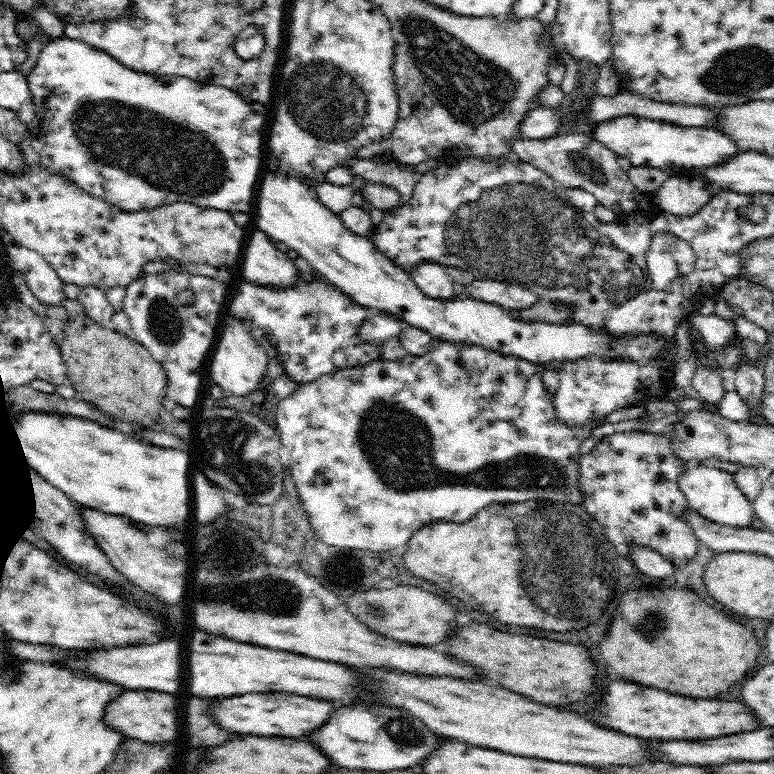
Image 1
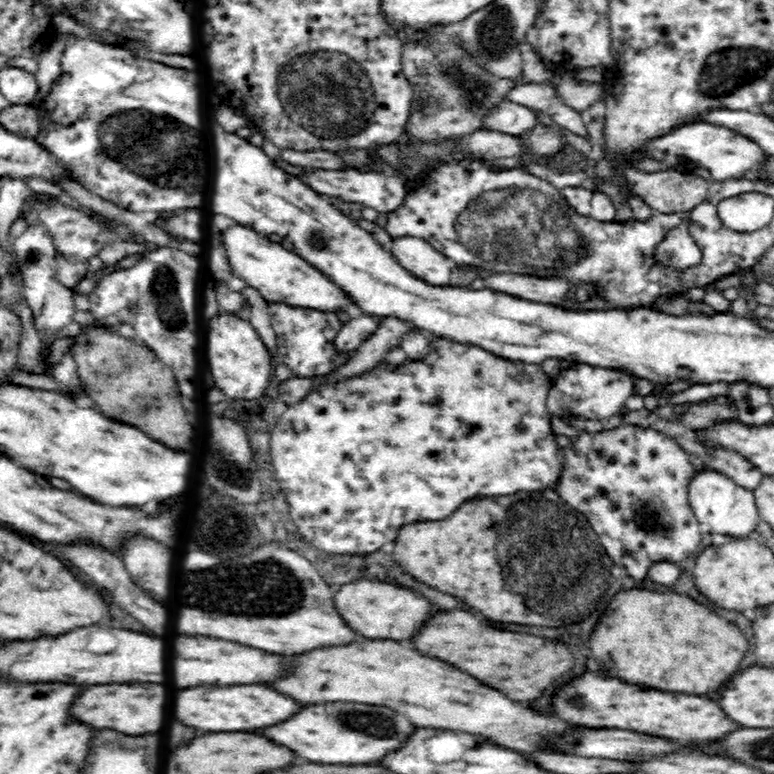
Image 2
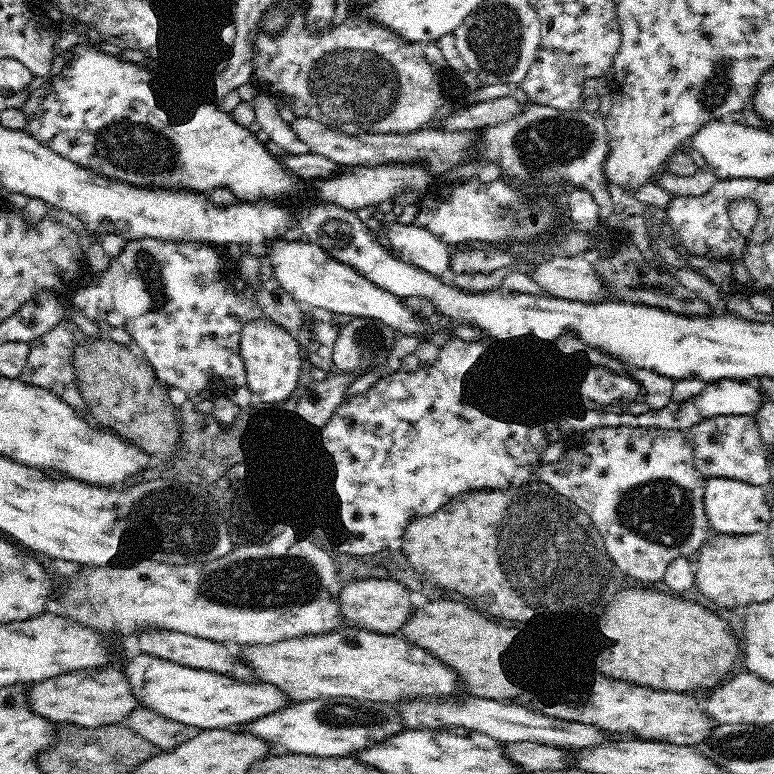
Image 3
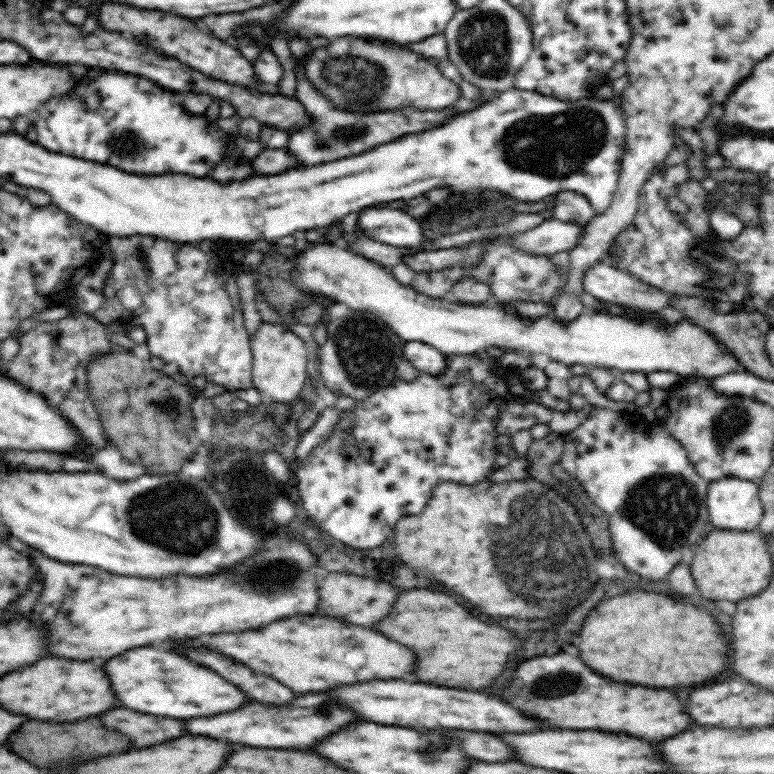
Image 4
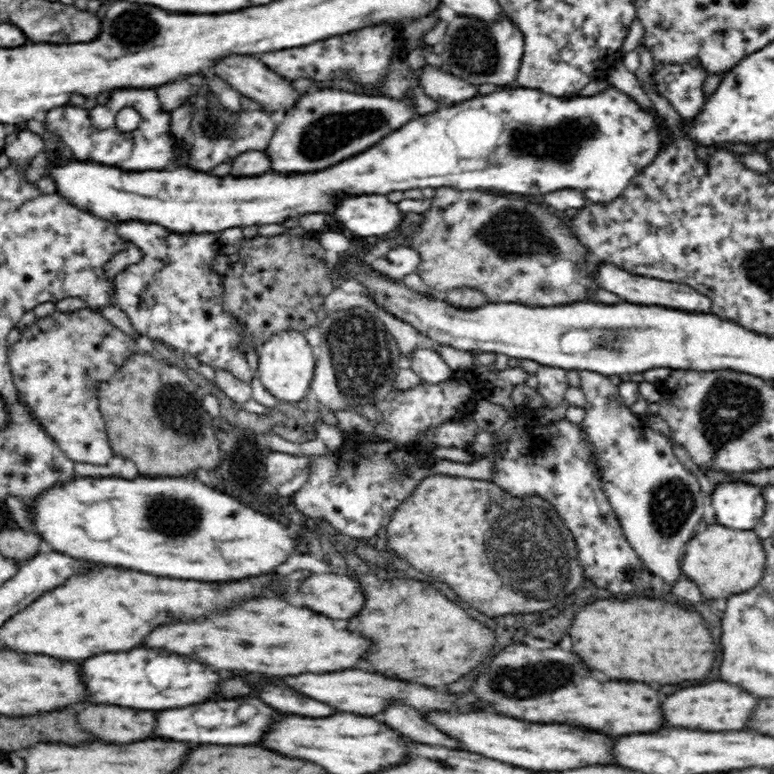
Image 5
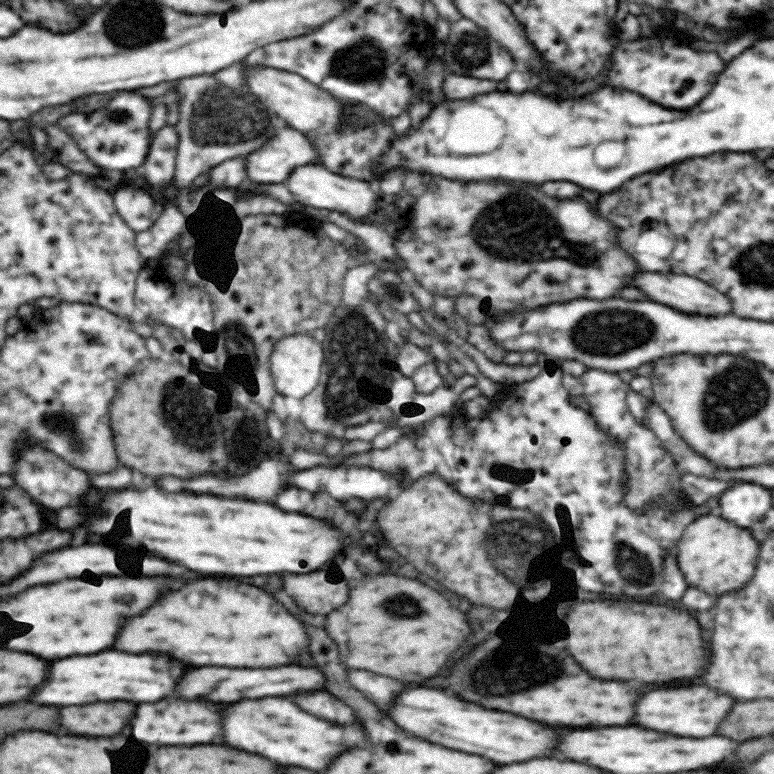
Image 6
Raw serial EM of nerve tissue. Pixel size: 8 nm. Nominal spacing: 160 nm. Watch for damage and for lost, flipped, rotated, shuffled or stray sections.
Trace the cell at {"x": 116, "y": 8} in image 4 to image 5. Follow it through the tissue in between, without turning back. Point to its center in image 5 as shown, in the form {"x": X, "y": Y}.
{"x": 249, "y": 77}

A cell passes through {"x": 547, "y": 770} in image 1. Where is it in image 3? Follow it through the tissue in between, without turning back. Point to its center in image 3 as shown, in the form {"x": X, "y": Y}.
{"x": 446, "y": 763}

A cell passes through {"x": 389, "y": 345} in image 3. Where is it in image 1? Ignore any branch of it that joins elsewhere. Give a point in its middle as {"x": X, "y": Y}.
{"x": 379, "y": 327}

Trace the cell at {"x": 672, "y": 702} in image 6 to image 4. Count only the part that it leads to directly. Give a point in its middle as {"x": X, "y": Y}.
{"x": 721, "y": 706}

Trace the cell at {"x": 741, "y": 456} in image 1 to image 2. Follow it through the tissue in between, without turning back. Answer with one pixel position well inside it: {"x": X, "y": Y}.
{"x": 773, "y": 449}

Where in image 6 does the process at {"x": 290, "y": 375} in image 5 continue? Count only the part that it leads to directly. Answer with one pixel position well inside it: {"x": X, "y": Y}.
{"x": 296, "y": 364}

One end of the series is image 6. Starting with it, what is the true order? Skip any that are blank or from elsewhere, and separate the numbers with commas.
6, 5, 4, 3, 2, 1

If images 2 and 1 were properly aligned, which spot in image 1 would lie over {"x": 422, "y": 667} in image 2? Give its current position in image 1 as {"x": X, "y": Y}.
{"x": 423, "y": 666}

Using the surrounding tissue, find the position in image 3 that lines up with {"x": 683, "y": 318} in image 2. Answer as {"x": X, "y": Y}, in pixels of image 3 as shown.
{"x": 689, "y": 318}

